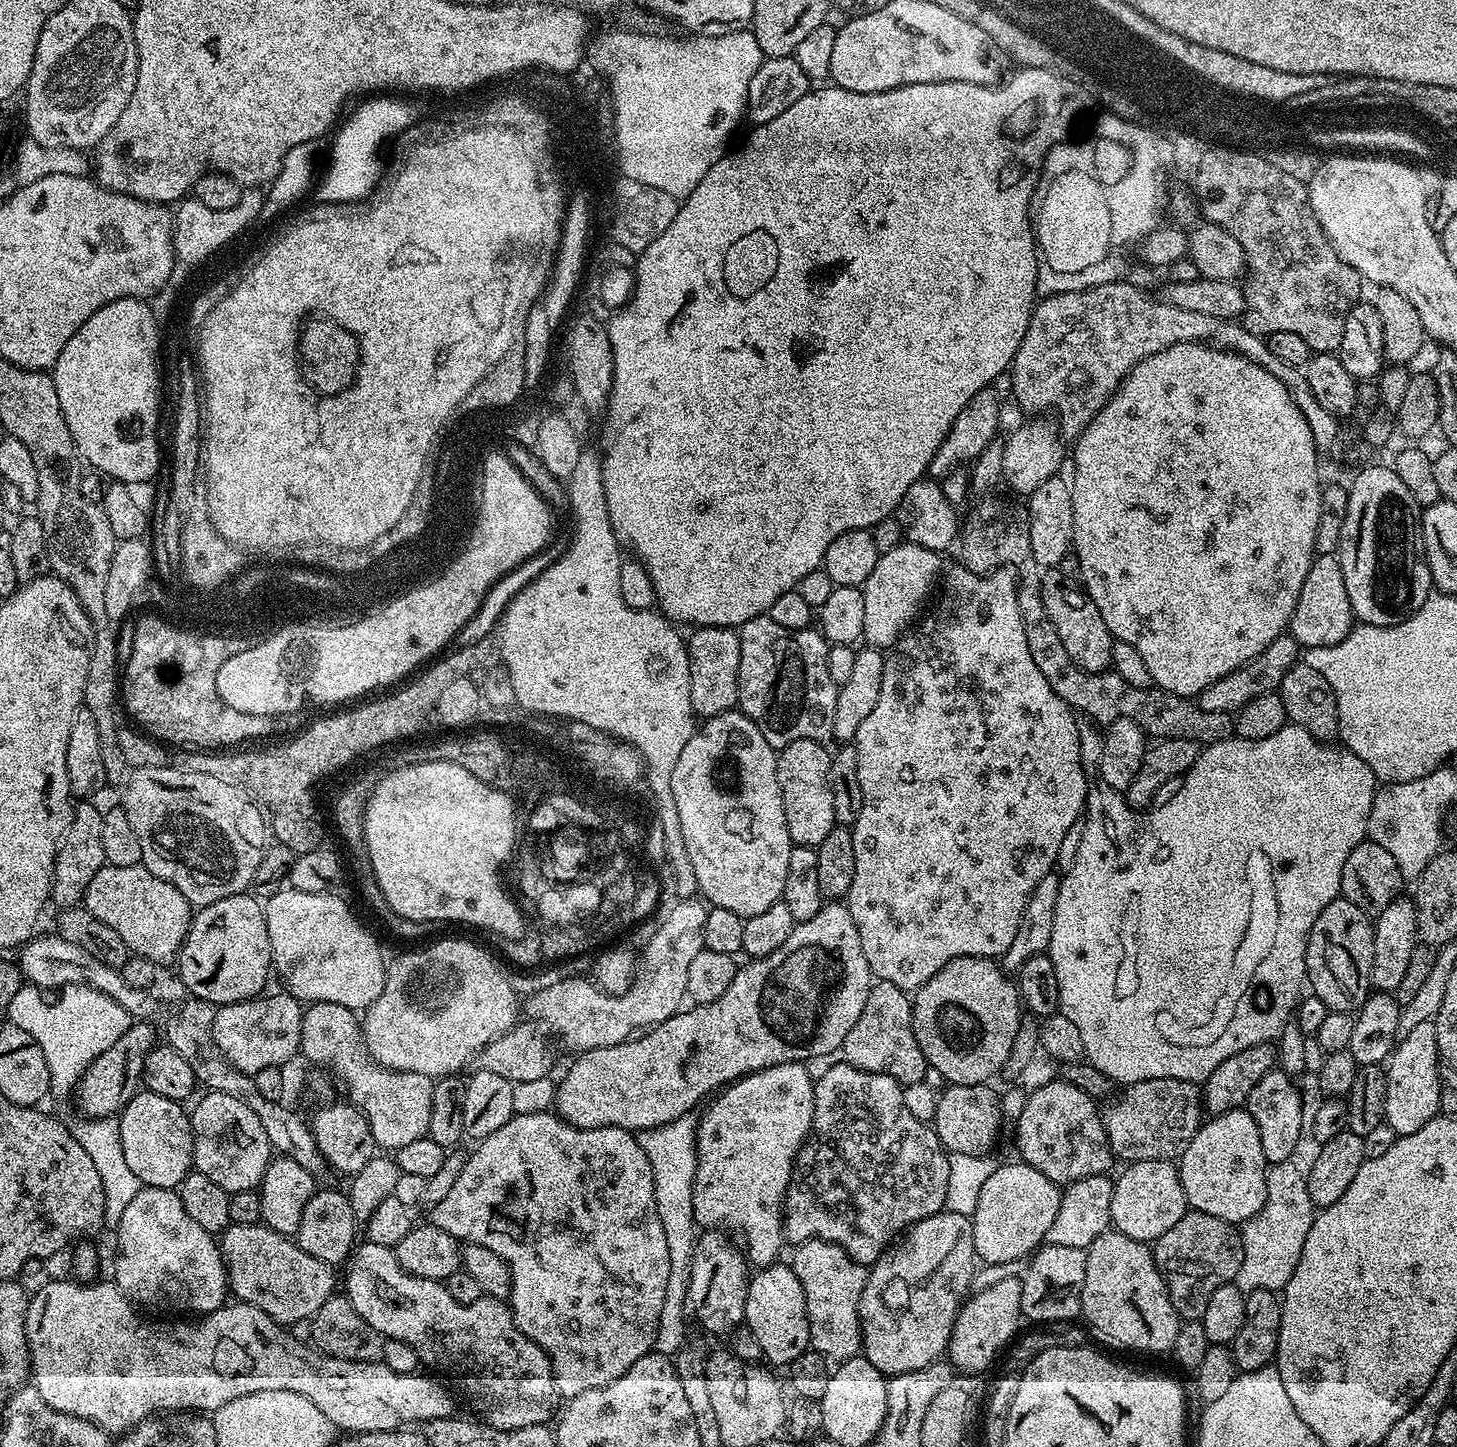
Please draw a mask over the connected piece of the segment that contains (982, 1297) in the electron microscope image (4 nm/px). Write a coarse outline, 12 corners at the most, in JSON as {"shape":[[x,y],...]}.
{"shape":[[1021,1277],[972,1292],[946,1356],[986,1371],[1021,1331]]}

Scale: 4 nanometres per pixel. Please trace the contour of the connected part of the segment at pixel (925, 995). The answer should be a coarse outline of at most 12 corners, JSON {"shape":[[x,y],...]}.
{"shape":[[954,957],[912,996],[914,1038],[949,1085],[999,1077],[1017,981]]}

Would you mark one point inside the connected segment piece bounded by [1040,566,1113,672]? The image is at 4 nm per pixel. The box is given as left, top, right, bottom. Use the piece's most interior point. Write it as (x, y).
(1087, 639)

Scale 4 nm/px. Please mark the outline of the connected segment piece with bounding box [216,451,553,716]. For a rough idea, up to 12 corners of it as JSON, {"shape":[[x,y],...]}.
{"shape":[[503,451],[440,584],[332,632],[278,628],[218,670],[222,702],[292,716],[443,653],[542,551],[553,513]]}

